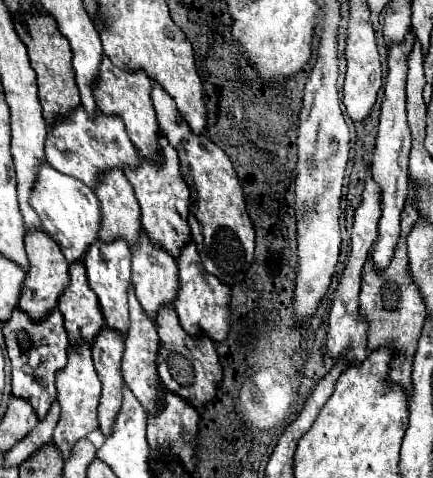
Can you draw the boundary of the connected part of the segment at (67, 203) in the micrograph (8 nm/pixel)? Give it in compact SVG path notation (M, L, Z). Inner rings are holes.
M43 163L37 171L37 181L31 189L29 203L37 211L41 227L51 235L51 239L57 239L57 245L61 247L65 259L69 263L83 259L87 247L97 239L101 217L99 201L93 189L69 175L59 173L49 163Z

